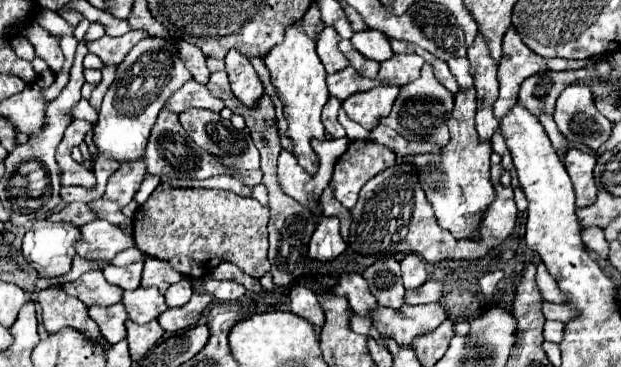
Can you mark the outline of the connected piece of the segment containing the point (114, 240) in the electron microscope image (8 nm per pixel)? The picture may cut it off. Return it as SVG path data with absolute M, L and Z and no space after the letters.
M94 220L86 226L80 226L80 238L76 252L82 258L94 260L110 260L116 252L134 246L132 236L126 236L118 226L106 220Z

